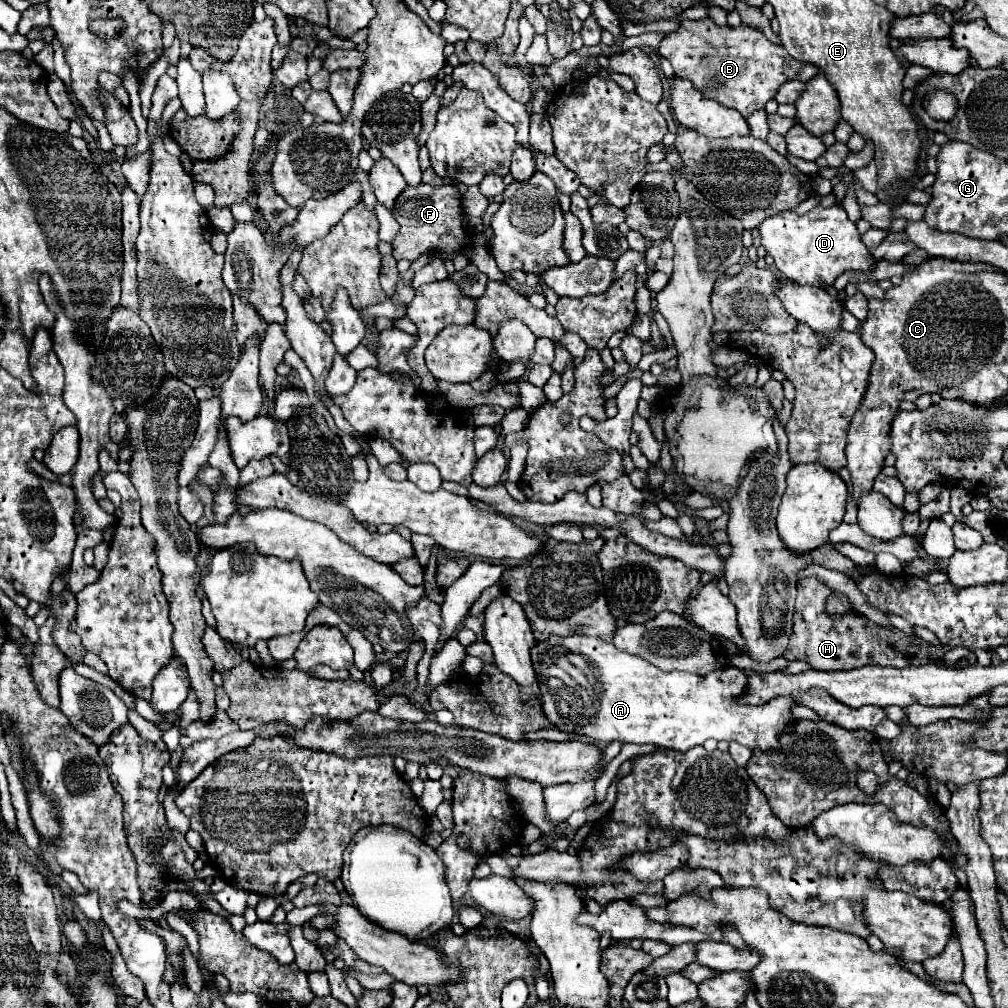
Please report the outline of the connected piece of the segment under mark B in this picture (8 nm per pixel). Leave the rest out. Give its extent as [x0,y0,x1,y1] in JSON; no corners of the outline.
[657,18,819,118]

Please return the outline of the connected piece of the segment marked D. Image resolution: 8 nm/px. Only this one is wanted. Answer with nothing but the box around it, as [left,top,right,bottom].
[759,206,875,286]

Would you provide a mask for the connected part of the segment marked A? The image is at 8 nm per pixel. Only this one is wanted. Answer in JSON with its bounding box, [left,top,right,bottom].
[531,634,795,752]

